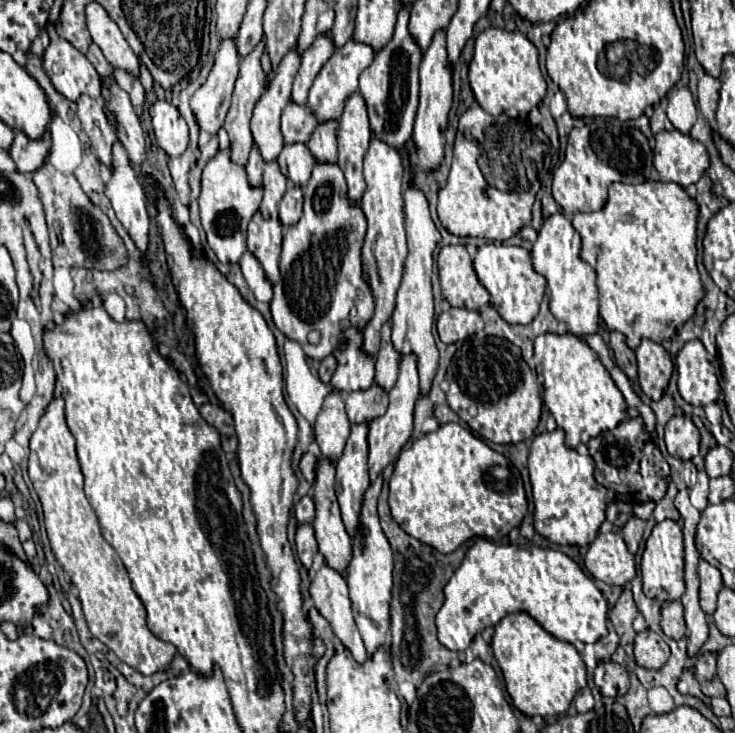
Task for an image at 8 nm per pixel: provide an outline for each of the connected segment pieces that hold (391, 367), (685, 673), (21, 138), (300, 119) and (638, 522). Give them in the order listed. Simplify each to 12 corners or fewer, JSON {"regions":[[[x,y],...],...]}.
{"regions":[[[392,321],[382,327],[376,383],[386,391],[398,377],[398,351],[390,341]],[[682,669],[676,687],[682,695],[704,701],[710,699],[700,691],[692,669]],[[48,131],[38,139],[16,133],[10,157],[20,173],[44,165]],[[290,101],[282,113],[286,143],[306,143],[318,121],[306,109]],[[630,517],[622,539],[630,553],[638,551],[646,521]]]}

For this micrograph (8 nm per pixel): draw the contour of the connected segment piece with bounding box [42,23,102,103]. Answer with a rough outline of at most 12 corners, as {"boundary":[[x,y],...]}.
{"boundary":[[50,23],[42,59],[54,89],[74,103],[100,99],[94,65]]}

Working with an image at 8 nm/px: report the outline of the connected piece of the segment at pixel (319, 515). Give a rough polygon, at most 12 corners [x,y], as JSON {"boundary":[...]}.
{"boundary":[[316,463],[312,499],[318,549],[344,575],[350,535],[334,495],[334,463]]}

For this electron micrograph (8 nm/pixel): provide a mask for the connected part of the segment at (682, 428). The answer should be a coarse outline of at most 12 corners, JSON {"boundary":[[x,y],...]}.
{"boundary":[[674,415],[664,435],[676,459],[699,454],[700,433],[688,415]]}

